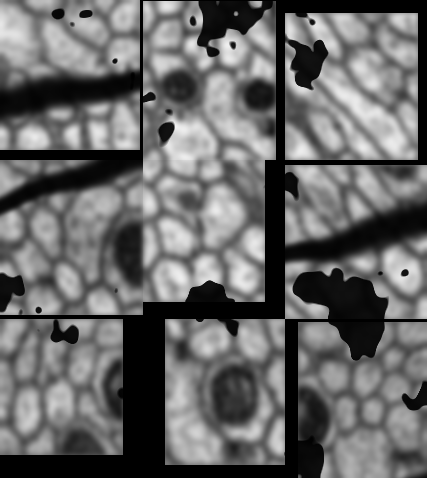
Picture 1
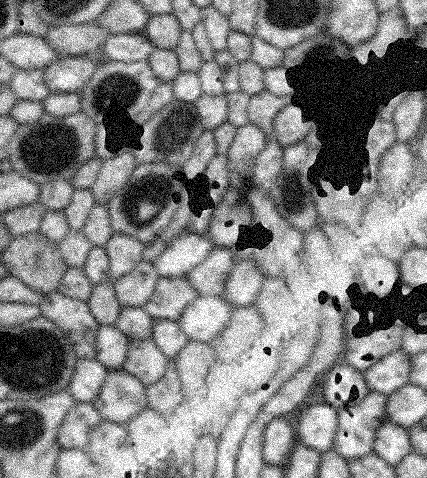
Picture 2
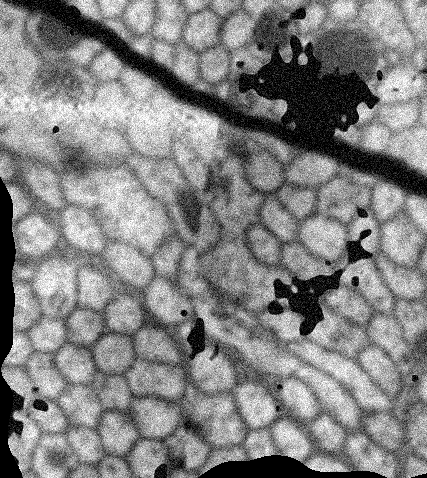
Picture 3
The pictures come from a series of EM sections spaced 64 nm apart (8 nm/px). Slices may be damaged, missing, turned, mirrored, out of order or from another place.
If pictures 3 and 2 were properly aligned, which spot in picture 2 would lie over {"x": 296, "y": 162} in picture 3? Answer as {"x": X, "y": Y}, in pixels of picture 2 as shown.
{"x": 191, "y": 237}

